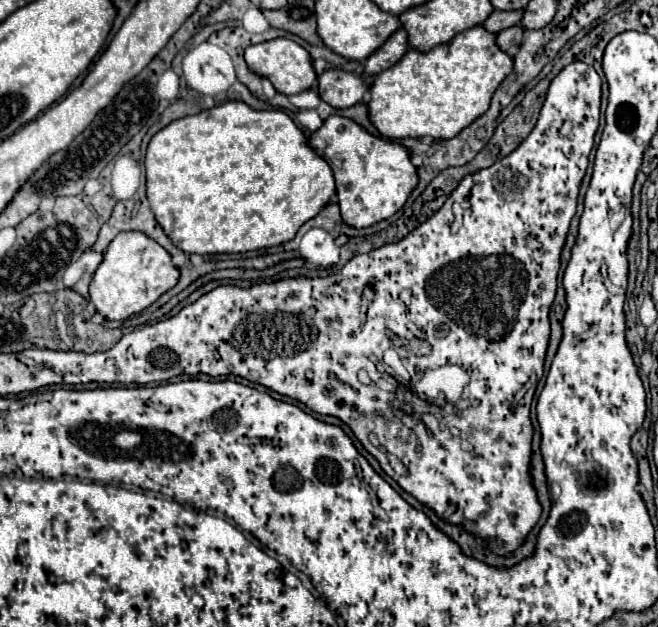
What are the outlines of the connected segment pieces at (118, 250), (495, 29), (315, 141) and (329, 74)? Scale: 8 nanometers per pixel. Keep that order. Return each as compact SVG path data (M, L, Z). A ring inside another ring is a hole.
M124 231L104 251L104 261L98 265L90 283L90 301L106 319L128 319L134 313L150 307L160 295L170 291L180 279L180 269L172 263L170 253L142 231Z
M524 9L518 11L494 11L486 21L484 27L488 27L488 31L492 33L500 33L512 25L518 25L524 17Z
M330 115L324 125L310 135L310 147L314 147L332 167L342 219L352 227L370 227L392 217L404 207L418 185L418 169L412 163L410 149L368 133L354 119Z
M328 69L318 77L318 93L322 101L336 109L346 109L362 101L370 83L360 73L350 73L344 69Z

